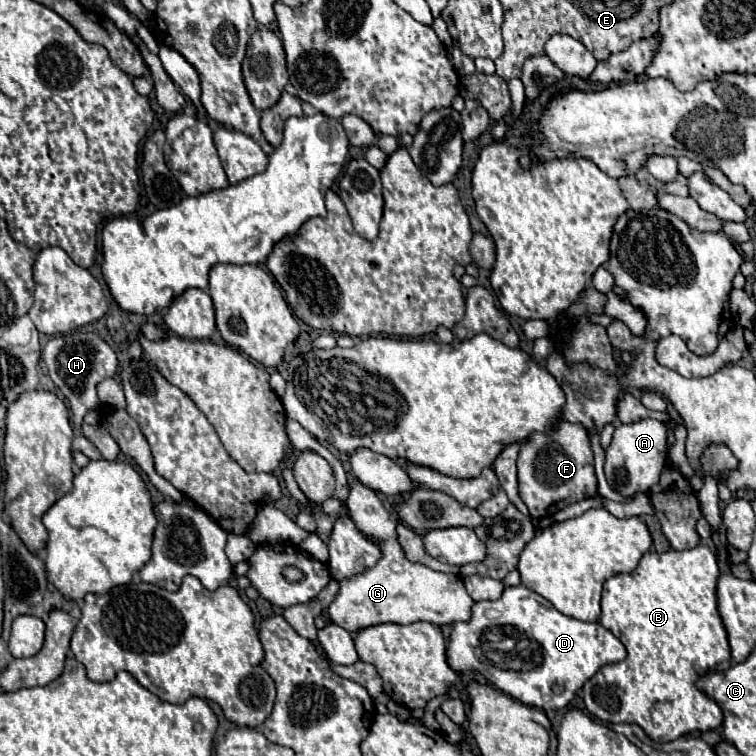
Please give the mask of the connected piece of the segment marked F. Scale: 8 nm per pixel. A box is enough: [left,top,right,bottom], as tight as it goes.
[517,421,597,519]

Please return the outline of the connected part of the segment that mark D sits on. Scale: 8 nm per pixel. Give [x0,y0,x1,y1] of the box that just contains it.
[447,585,623,709]

